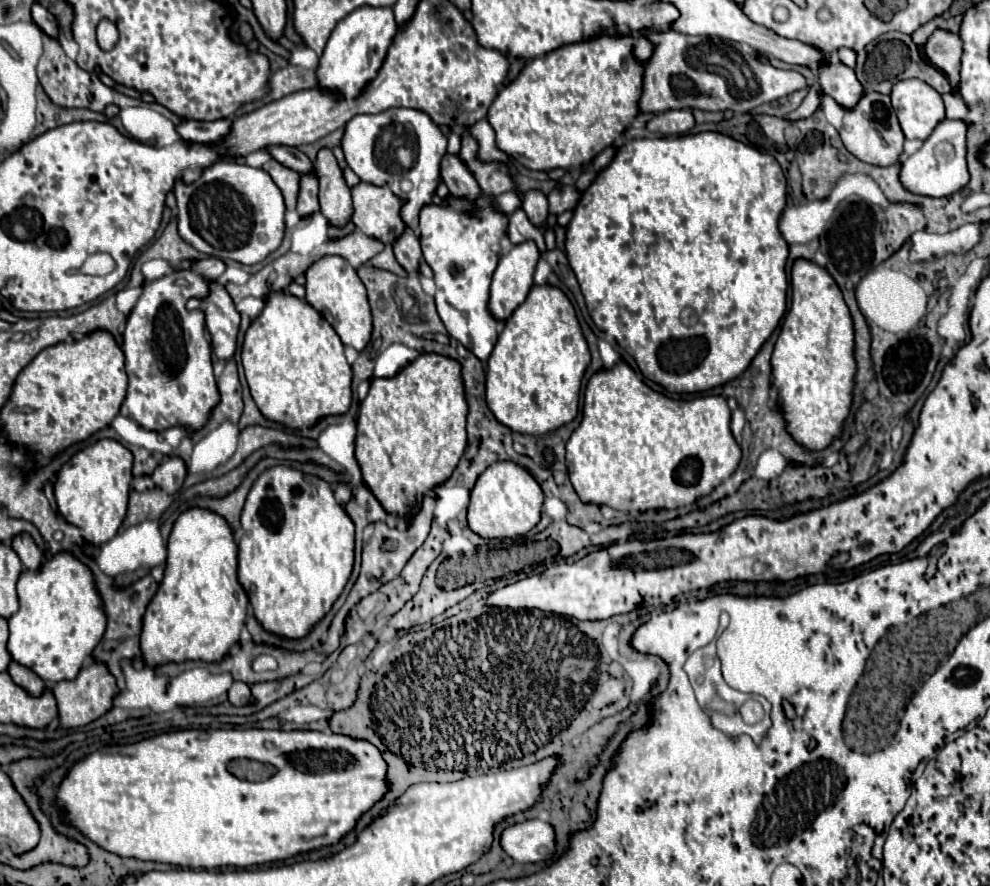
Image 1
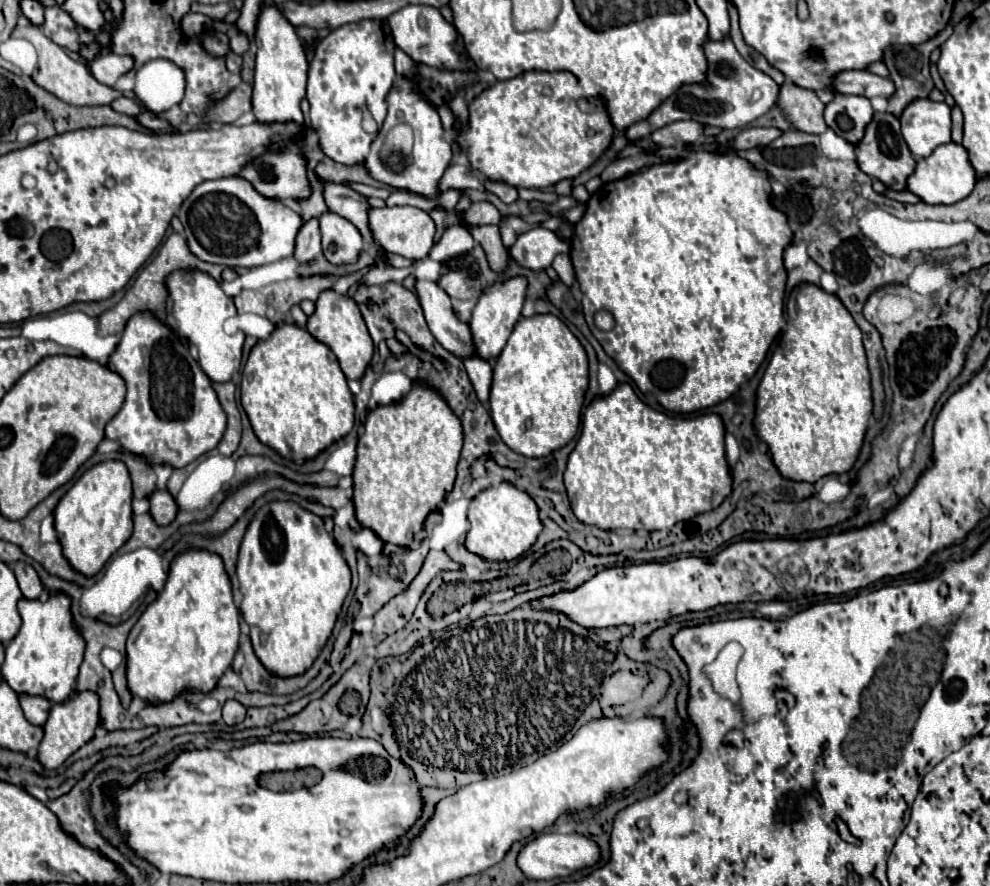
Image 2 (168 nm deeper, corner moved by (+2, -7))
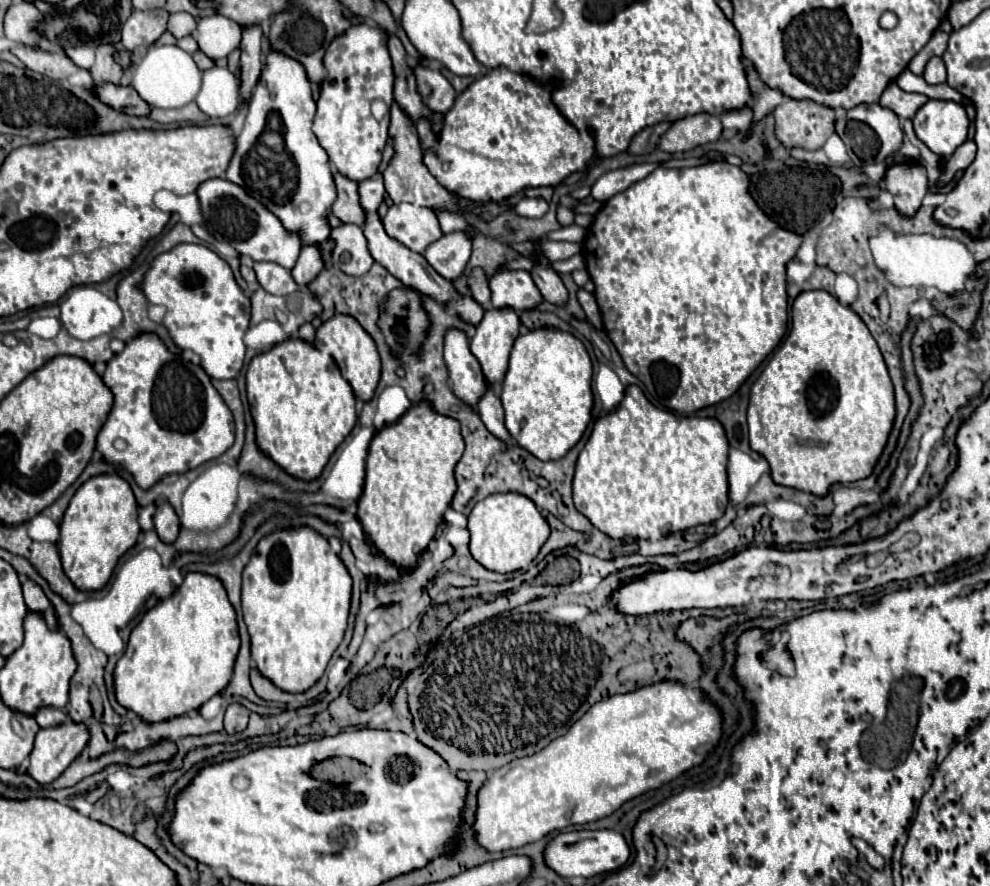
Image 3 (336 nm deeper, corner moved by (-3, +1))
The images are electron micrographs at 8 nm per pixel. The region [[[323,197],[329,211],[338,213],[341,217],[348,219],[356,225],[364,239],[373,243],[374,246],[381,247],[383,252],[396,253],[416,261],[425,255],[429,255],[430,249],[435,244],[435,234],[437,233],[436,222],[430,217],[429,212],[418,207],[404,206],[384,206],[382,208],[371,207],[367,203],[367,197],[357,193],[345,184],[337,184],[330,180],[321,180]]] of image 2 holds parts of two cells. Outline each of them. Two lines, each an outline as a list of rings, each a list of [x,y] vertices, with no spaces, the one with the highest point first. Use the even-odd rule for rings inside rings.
[[[321,180],[323,197],[329,211],[338,213],[341,217],[348,219],[356,225],[364,239],[373,243],[373,237],[368,227],[367,197],[357,193],[345,184],[337,184],[330,180]]]
[[[410,205],[384,206],[378,209],[369,207],[367,215],[373,245],[381,247],[384,253],[388,251],[388,253],[396,253],[406,259],[416,261],[429,255],[430,249],[435,244],[436,222],[430,217],[429,212],[418,207],[410,207]]]

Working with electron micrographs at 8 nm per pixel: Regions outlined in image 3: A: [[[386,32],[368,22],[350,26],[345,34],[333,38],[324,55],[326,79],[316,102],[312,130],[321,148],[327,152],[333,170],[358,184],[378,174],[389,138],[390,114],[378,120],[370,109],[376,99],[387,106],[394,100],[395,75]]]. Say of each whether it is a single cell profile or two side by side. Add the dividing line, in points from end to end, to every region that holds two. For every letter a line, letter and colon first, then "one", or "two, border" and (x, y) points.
A: one

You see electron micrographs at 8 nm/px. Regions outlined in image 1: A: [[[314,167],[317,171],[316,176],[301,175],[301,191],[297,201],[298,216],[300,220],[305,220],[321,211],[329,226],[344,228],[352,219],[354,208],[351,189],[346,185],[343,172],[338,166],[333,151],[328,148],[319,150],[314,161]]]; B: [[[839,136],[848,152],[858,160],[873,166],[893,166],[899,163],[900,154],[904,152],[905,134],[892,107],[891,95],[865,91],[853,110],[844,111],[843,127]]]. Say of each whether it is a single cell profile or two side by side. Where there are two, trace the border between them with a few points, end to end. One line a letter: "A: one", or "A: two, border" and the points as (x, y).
A: two, border (316, 176), (318, 180), (318, 203), (320, 210)
B: one

